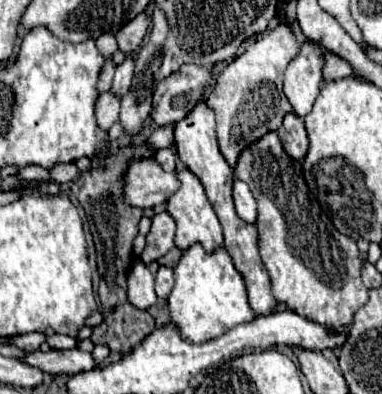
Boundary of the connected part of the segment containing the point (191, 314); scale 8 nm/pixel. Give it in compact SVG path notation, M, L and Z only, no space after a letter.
M200 244L188 248L174 268L174 290L168 296L170 322L180 330L186 342L202 344L220 334L228 332L232 326L254 320L254 312L248 306L246 288L240 272L232 266L232 260L224 248L206 254Z

